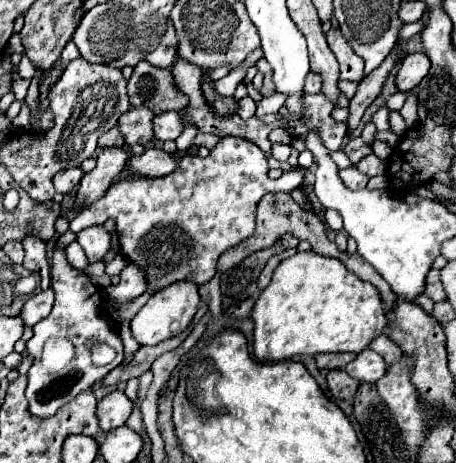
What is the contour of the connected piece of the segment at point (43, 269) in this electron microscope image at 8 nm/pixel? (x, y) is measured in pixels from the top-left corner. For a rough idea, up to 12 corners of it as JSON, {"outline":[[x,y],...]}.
{"outline":[[33,236],[23,240],[29,272],[39,274],[41,288],[51,286],[47,250]]}

